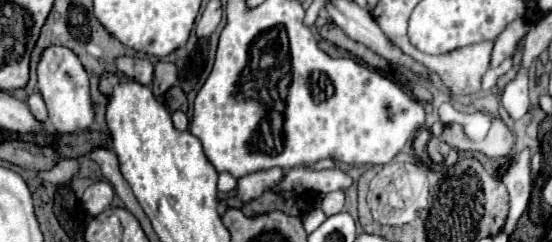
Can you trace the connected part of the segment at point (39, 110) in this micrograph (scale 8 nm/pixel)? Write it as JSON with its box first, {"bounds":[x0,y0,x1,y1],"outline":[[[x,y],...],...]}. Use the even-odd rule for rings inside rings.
{"bounds":[28,93,48,123],"outline":[[[38,93],[30,95],[30,99],[28,99],[28,107],[30,107],[30,111],[32,111],[32,115],[34,115],[36,121],[40,121],[40,123],[46,123],[46,121],[48,121],[46,105],[44,105],[44,101],[42,101],[42,97],[40,97]]]}

